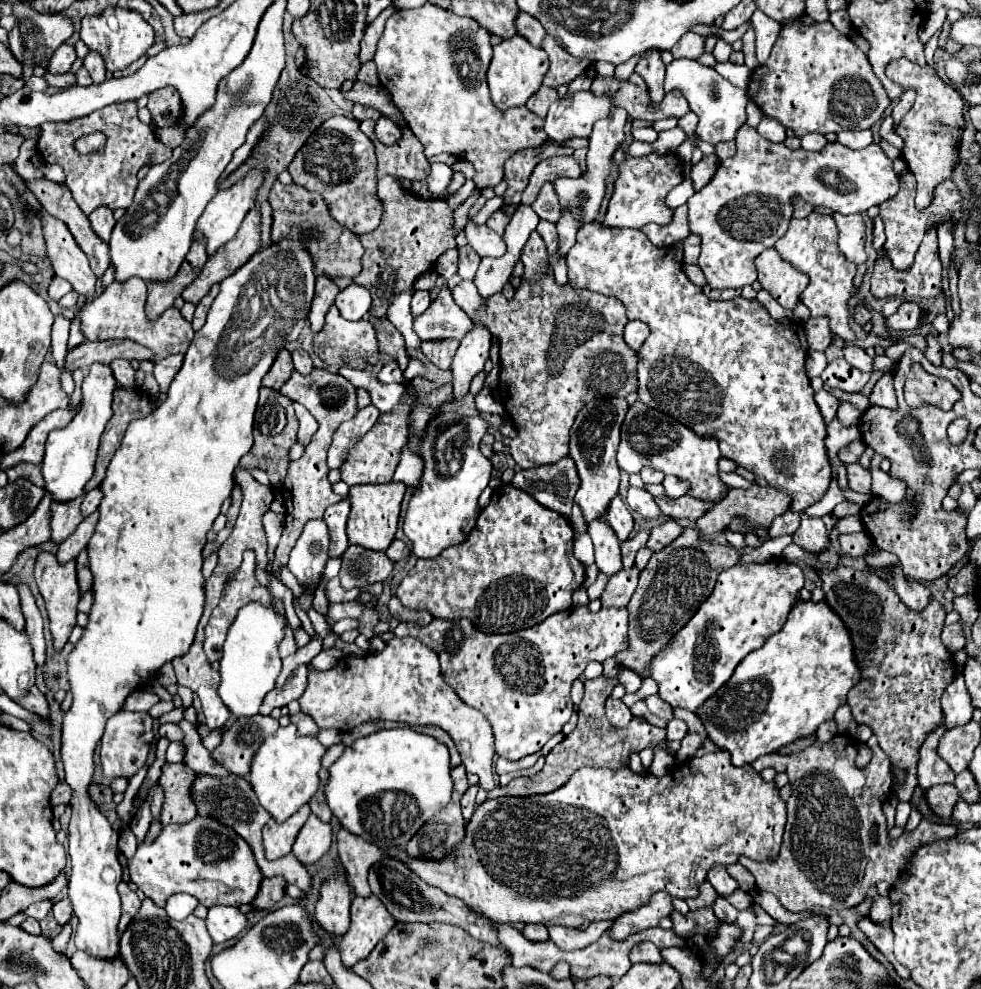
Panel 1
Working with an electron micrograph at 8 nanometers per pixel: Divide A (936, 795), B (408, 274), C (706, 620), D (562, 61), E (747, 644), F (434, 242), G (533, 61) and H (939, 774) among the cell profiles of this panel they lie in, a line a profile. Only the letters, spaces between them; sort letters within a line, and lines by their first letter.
A
B F
C E
D
G
H

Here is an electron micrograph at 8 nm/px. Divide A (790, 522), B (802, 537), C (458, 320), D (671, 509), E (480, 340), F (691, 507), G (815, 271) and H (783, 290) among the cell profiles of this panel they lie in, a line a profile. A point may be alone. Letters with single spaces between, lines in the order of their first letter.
A
B
C
D F
E
G
H

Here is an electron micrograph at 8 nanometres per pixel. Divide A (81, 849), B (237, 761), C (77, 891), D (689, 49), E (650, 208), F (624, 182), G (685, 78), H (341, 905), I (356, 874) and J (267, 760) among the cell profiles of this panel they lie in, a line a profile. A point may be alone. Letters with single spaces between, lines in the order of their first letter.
A C
B
D
E F
G
H
I
J

